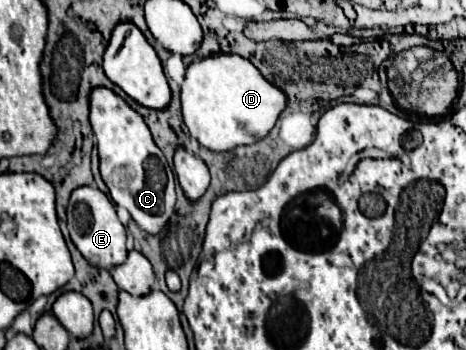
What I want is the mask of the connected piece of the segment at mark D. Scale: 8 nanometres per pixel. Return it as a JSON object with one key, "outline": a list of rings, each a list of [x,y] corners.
{"outline":[[[211,55],[193,61],[187,67],[181,85],[181,103],[191,137],[209,151],[221,153],[263,139],[273,129],[287,99],[283,99],[283,93],[277,87],[271,87],[247,59],[239,55]]]}

